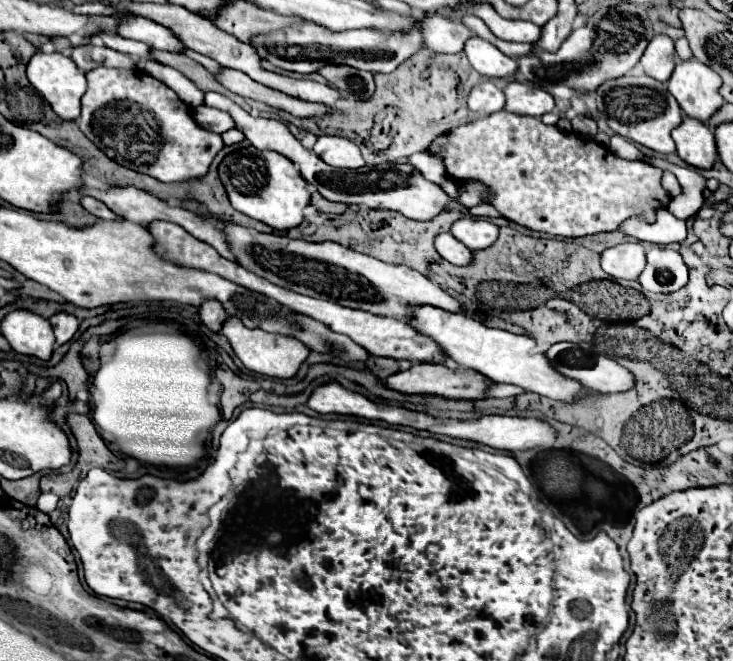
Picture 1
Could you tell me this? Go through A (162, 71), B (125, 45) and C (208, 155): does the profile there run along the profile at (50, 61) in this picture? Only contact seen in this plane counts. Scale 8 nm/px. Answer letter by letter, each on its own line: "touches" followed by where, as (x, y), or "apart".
A: apart
B: apart
C: touches (82, 97)

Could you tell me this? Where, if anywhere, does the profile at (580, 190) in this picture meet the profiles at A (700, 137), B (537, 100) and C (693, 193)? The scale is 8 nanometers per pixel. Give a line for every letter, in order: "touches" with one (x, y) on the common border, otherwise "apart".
A: apart
B: touches (521, 114)
C: touches (653, 165)

